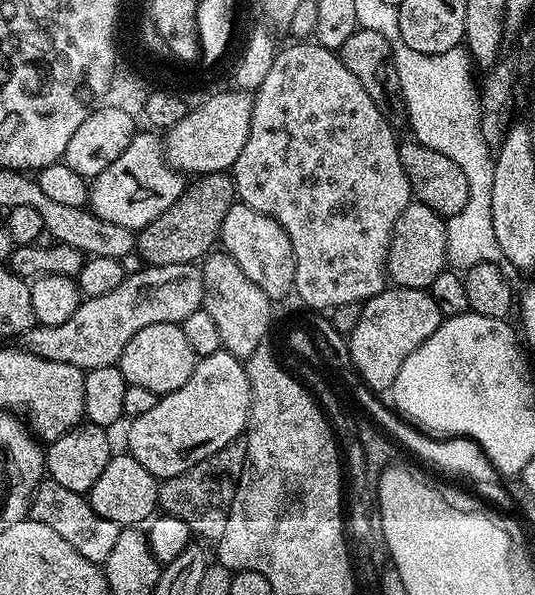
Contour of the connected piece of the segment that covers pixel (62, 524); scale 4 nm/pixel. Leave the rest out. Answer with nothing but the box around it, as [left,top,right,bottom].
[28,480,120,564]

